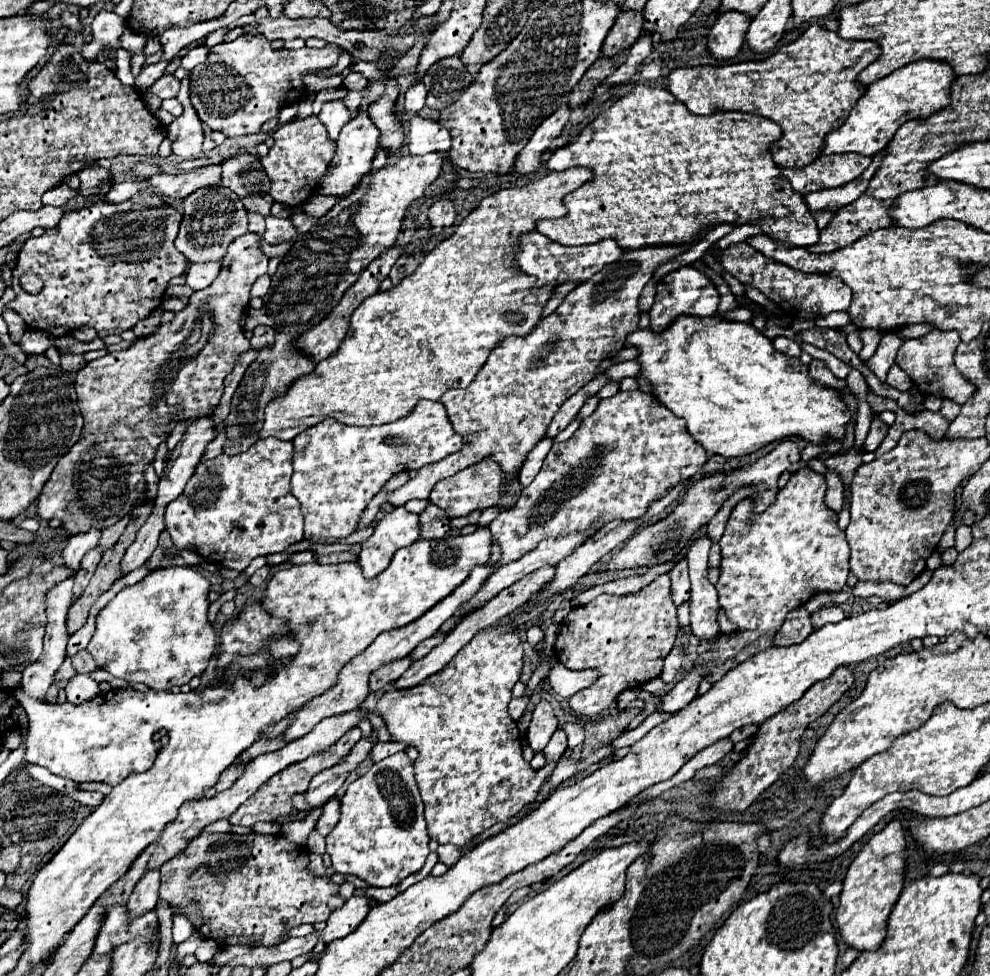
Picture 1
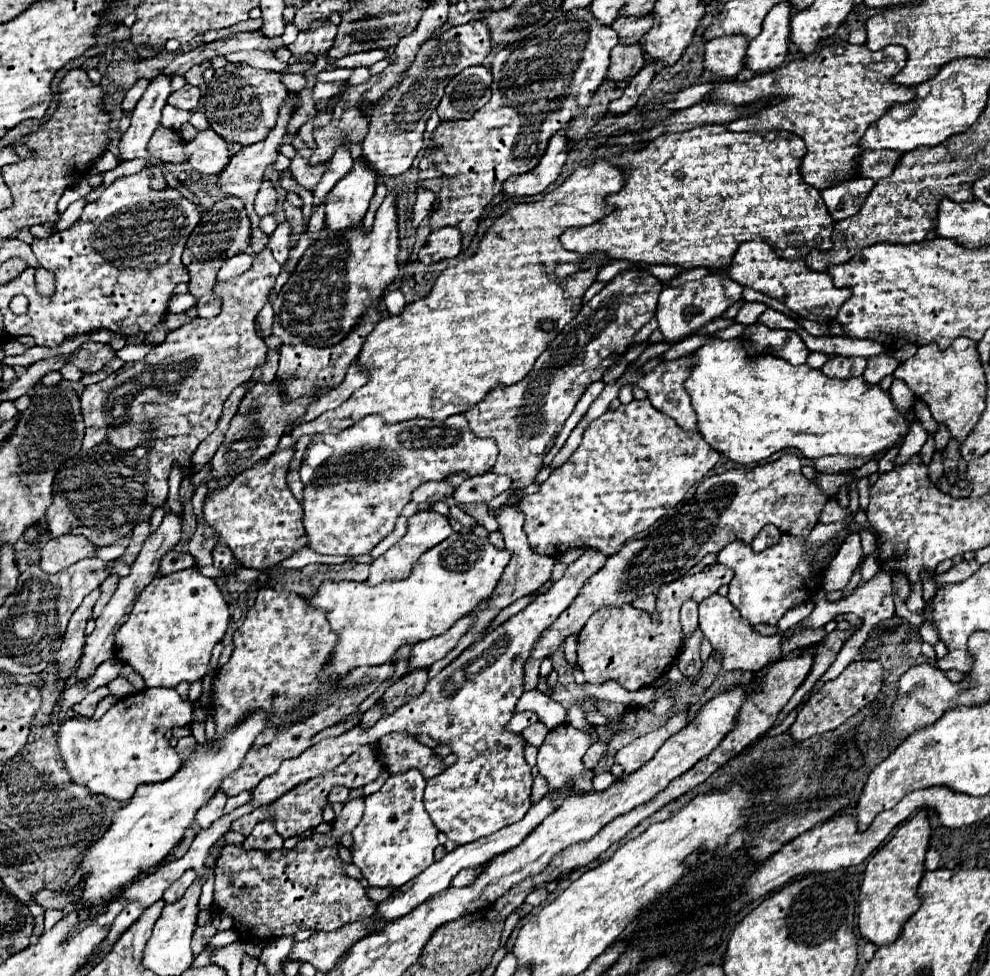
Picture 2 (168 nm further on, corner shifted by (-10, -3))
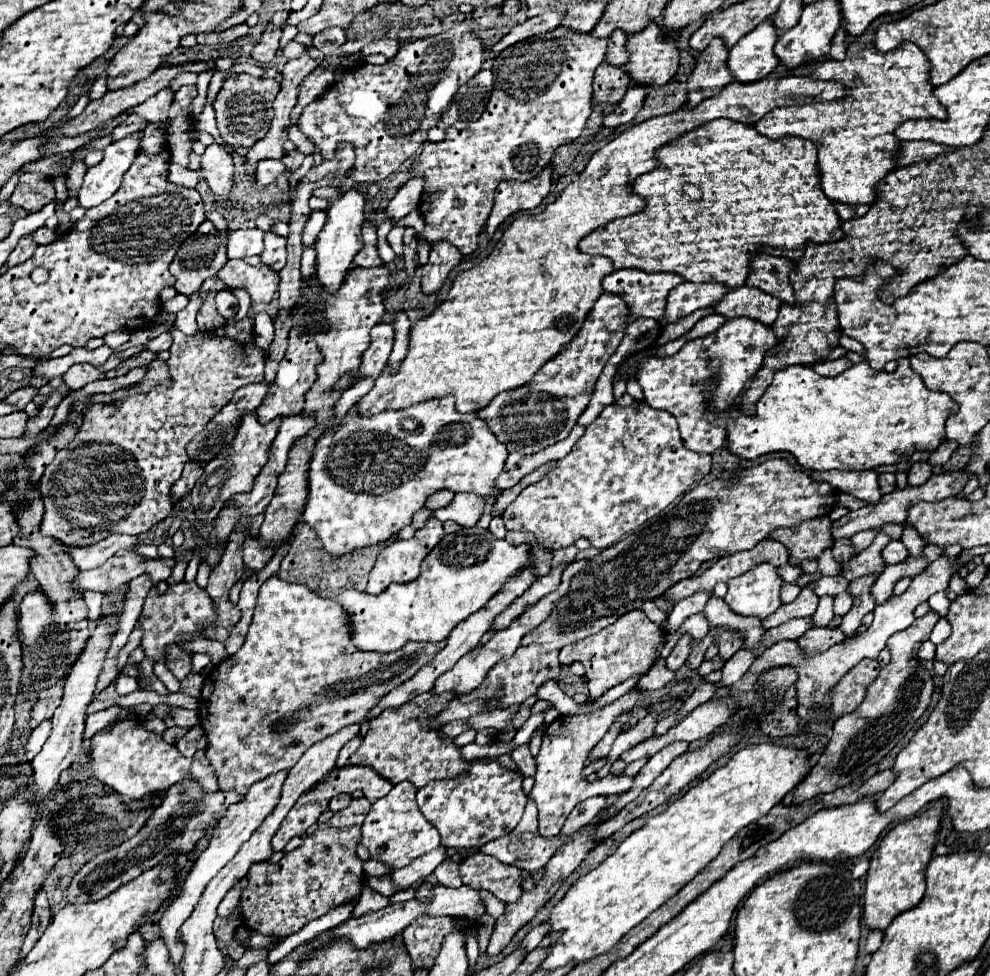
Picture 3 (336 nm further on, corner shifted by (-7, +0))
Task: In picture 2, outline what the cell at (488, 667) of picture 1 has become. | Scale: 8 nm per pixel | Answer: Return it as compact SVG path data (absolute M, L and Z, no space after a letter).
M584 549L582 557L568 565L564 577L556 581L546 593L538 595L524 611L496 627L496 631L488 633L478 643L470 645L458 659L454 659L446 669L442 669L434 679L428 681L424 693L420 697L410 699L410 703L402 705L390 715L384 715L378 719L374 727L368 731L362 731L360 727L354 727L346 731L342 737L336 739L324 739L304 751L296 759L288 759L280 765L280 769L274 775L268 775L254 791L254 801L238 807L230 815L224 815L216 823L212 823L210 829L202 829L188 853L182 859L172 859L170 863L162 865L156 873L136 879L130 887L124 889L122 897L130 899L130 903L124 907L124 911L116 917L110 935L102 941L100 953L108 951L110 945L118 941L118 937L158 899L162 899L162 893L182 877L186 869L194 869L198 876L202 875L206 881L202 885L202 893L199 899L201 910L210 909L214 892L214 872L204 864L210 847L216 843L218 837L222 837L230 823L244 813L252 813L252 809L260 805L270 805L276 797L292 791L300 783L306 783L308 779L314 779L326 771L332 771L340 763L344 763L358 747L376 743L380 737L388 733L428 733L432 739L436 739L442 745L452 745L452 753L458 757L456 765L448 767L438 777L428 779L426 791L424 791L424 809L428 811L430 819L434 821L436 829L442 831L450 841L456 845L472 843L480 837L492 835L502 827L508 827L512 823L518 823L530 807L530 787L532 787L532 775L530 765L524 761L524 737L518 737L504 729L504 725L510 721L512 711L516 707L516 701L524 693L522 681L524 681L524 663L538 641L540 633L552 625L552 621L558 619L558 615L576 599L580 593L584 581L594 575L600 567L604 567L606 555L602 555L596 549Z

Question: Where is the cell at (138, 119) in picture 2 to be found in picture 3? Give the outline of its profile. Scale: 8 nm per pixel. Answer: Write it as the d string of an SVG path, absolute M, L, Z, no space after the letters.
M137 130L105 148L105 158L87 170L79 190L79 204L83 208L93 208L117 192L125 170L139 154L141 138L143 130Z

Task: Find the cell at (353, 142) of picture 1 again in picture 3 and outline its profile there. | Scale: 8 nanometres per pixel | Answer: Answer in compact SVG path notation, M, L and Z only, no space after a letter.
M317 188L313 192L317 198L327 200L327 222L323 230L319 232L317 238L317 278L319 282L333 290L339 288L339 282L345 278L345 272L351 268L353 256L363 248L363 238L361 238L361 226L365 220L365 194L359 192L357 188Z

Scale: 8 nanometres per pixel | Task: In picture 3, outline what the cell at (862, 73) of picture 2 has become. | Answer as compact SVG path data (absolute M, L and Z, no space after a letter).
M911 42L895 50L877 52L861 44L849 44L843 60L823 58L805 66L807 76L815 80L835 80L845 88L841 100L813 102L797 108L777 108L765 114L755 130L767 138L799 136L817 146L817 170L821 190L829 200L843 204L871 204L875 186L893 170L893 152L899 140L893 136L897 124L911 118L945 118L929 84L929 60Z

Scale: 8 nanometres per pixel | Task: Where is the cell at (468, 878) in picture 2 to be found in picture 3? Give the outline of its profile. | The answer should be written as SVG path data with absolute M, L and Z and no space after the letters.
M477 890L477 892L479 892L479 896L481 896L481 900L485 902L485 912L487 912L489 916L493 916L493 918L501 916L505 904L503 904L501 900L497 900L497 898L495 898L491 892L487 892L487 890Z

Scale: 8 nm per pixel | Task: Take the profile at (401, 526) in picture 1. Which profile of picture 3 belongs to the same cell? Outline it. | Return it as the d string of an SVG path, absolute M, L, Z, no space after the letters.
M429 518L429 520L425 522L425 526L415 532L413 538L409 538L409 540L397 540L397 542L393 542L391 546L383 548L381 554L377 556L377 560L375 560L373 570L369 572L369 582L367 582L365 592L377 594L377 592L381 592L383 588L387 588L391 582L409 582L409 580L415 580L415 578L419 576L419 564L421 564L421 560L435 548L435 544L437 544L443 536L445 536L443 524L441 524L437 518Z

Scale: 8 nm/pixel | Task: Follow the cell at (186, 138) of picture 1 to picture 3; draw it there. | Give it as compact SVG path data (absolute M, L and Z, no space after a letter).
M217 142L207 146L201 154L201 176L209 188L219 196L227 196L233 186L233 174L233 158L227 148Z

